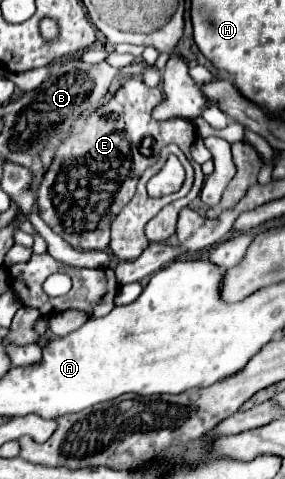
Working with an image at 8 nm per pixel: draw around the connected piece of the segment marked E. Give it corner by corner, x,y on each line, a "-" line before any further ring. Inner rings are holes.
132,77
116,91
116,95
102,109
98,109
98,113
94,113
88,119
88,125
84,127
84,131
70,135
56,149
56,159
48,167
44,181
38,189
36,205
38,205
38,213
44,219
44,223
54,233
58,233
64,241
68,241
72,247
84,249
84,251
92,251
92,249
104,251
108,247
108,243
110,243
108,229
110,229
112,217
116,217
118,211
122,211
122,207
130,201
130,197
136,191
138,179
142,177
142,171
146,171
150,165
156,163
162,147
166,147
168,143
176,143
190,159
190,147
196,141
196,127
192,125
192,121
186,121
186,119
170,119
164,123
154,121
150,117
150,111
160,101
162,101
162,93
158,87
152,89
144,81
140,81
140,77
-
72,209
88,209
88,213
74,215
74,213
70,213
-
74,217
82,217
82,221
78,221
78,225
74,225
74,221
72,221

